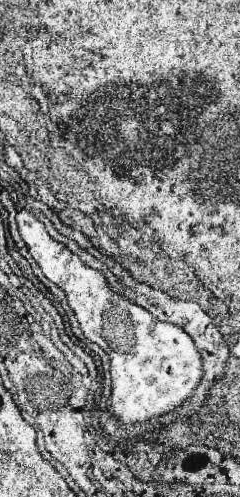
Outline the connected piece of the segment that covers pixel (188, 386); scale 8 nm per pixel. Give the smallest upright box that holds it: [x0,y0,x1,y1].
[16,209,204,427]

